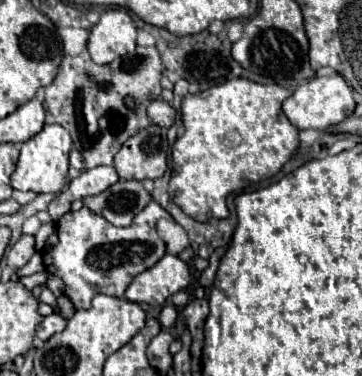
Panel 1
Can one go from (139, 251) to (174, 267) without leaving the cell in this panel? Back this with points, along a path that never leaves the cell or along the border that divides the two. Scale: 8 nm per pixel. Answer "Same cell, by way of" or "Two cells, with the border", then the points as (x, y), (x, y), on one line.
Two cells, with the border (125, 299), (126, 290), (132, 283), (132, 280), (138, 274), (144, 272), (144, 270), (149, 270), (167, 253)

